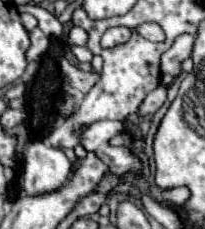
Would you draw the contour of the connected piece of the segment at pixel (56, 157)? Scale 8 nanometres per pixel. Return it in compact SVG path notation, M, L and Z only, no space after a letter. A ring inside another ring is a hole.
M32 141L26 149L24 189L28 195L40 195L62 187L72 171L72 163L62 149L50 147L44 141Z

